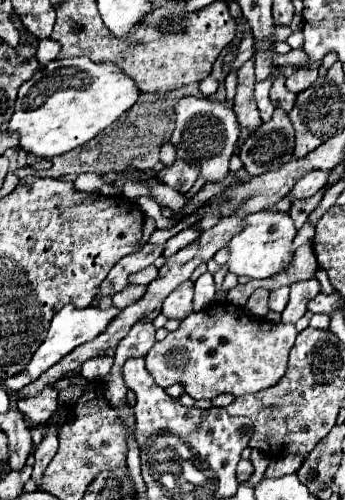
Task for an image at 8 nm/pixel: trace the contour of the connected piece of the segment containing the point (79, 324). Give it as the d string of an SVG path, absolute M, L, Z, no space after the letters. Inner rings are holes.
M66 305L64 309L60 309L52 321L50 321L50 329L48 335L44 339L44 343L38 347L38 351L34 353L34 357L30 359L30 363L26 365L26 369L22 369L18 375L30 375L30 379L38 379L40 373L44 373L48 367L52 367L54 363L58 363L66 353L70 353L74 347L92 341L98 333L102 333L108 323L118 315L120 311L116 307L110 307L106 311L100 311L98 307L86 307L86 309L76 309L72 305Z

